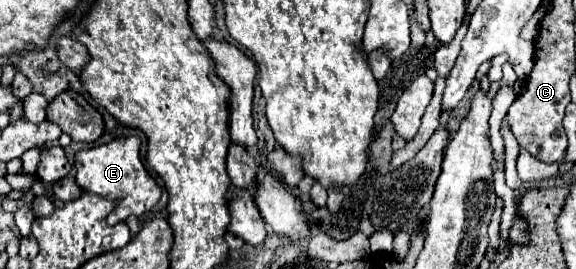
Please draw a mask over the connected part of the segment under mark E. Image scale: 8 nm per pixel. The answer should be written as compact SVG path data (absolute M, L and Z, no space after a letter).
M127 136L127 138L115 138L101 146L93 146L93 148L75 152L73 168L75 168L75 180L77 180L77 172L79 172L79 186L87 192L99 194L99 196L115 202L111 214L107 216L109 224L123 222L129 214L141 216L147 210L151 210L161 198L161 188L149 176L149 172L145 170L143 162L139 158L139 144L141 142L137 136Z

